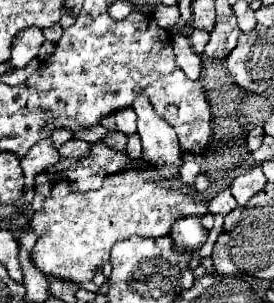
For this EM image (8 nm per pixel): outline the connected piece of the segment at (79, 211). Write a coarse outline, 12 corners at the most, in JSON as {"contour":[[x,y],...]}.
{"contour":[[155,170],[98,190],[60,180],[34,212],[32,262],[88,282],[116,240],[162,238],[208,204]]}

